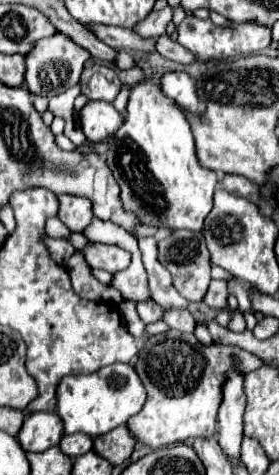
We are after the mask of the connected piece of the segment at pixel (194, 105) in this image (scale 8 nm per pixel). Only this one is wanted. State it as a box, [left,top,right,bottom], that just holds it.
[161,71,201,113]

